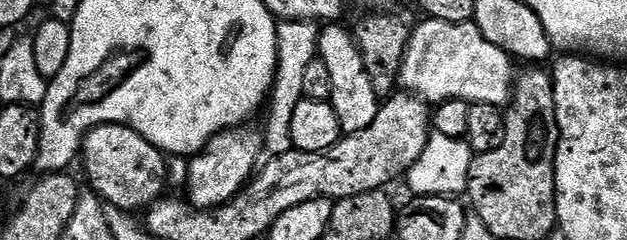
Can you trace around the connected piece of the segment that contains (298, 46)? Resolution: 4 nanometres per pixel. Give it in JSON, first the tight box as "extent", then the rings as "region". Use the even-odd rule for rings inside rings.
{"extent":[257,20,320,169],"region":[[[283,20],[277,25],[277,75],[274,78],[273,88],[270,91],[267,106],[269,118],[265,130],[263,129],[262,150],[257,154],[258,169],[266,167],[271,160],[277,159],[293,149],[291,121],[295,114],[295,109],[297,109],[298,104],[303,99],[304,71],[311,64],[311,60],[318,57],[317,46],[320,31],[320,27],[311,20],[303,22]]]}

